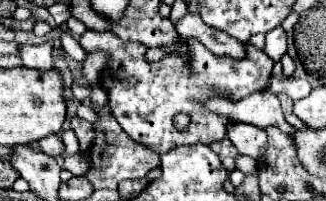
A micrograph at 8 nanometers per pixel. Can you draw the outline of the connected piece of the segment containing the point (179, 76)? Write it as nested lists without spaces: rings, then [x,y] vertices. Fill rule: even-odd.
[[[86,31],[80,37],[80,45],[86,53],[104,51],[110,55],[108,67],[100,73],[100,87],[108,93],[110,111],[122,129],[140,145],[156,151],[168,153],[174,147],[190,145],[190,143],[214,143],[222,141],[228,133],[228,125],[236,123],[224,115],[212,113],[204,107],[210,97],[220,97],[226,101],[240,101],[242,97],[262,91],[268,87],[274,61],[258,47],[246,43],[246,57],[232,59],[232,57],[218,57],[210,53],[200,41],[188,39],[186,49],[188,55],[168,55],[162,61],[150,63],[146,61],[146,45],[142,43],[124,43],[118,41],[112,33],[94,33]],[[176,113],[190,113],[192,123],[186,131],[178,131],[172,123]]]

